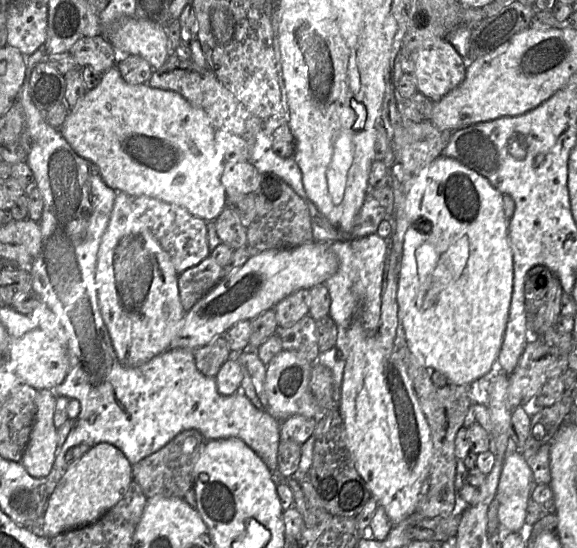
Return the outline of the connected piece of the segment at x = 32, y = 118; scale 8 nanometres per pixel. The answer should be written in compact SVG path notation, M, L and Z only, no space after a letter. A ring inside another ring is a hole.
M43 46L43 47L42 47L42 48L40 48L40 49L38 49L38 50L37 50L37 51L36 51L36 52L35 52L35 53L33 53L33 54L32 54L32 55L30 55L30 56L28 56L28 57L27 57L27 58L26 58L26 62L27 62L27 72L26 72L26 78L25 78L25 82L24 82L24 84L23 84L23 85L22 85L22 87L21 87L21 89L20 89L20 92L19 92L19 94L18 94L18 97L17 97L17 101L18 101L18 102L20 102L20 104L21 104L21 106L22 106L22 108L23 108L23 111L24 111L24 114L25 114L25 130L24 130L24 132L23 132L23 134L22 134L22 136L21 136L21 148L23 148L23 149L24 149L24 151L25 151L25 152L26 152L26 153L27 153L27 165L28 165L28 166L29 166L29 167L30 167L30 169L31 169L31 171L32 171L32 173L33 173L33 176L34 176L34 178L35 178L35 180L36 180L36 183L37 183L37 191L38 191L38 193L39 193L39 195L40 195L40 196L41 196L41 197L42 197L42 199L43 199L43 202L44 202L44 208L43 208L43 215L42 215L42 219L41 219L41 222L40 222L40 224L39 224L39 227L40 227L40 230L41 230L41 233L42 233L42 237L43 237L43 248L42 248L42 251L41 251L41 253L40 253L40 255L39 255L39 256L40 256L40 257L41 257L41 259L42 259L42 265L41 265L41 267L40 267L40 269L39 269L39 270L38 270L38 271L37 271L37 272L31 272L31 276L32 276L32 277L34 277L34 292L35 292L35 296L34 296L34 297L37 297L37 298L38 298L38 299L39 299L39 300L40 300L40 301L41 301L41 302L42 302L42 303L44 303L44 304L45 304L45 305L46 305L46 306L47 306L47 308L48 308L48 309L49 309L49 310L50 310L50 311L51 311L51 312L52 312L52 313L53 313L53 314L54 314L54 315L55 315L55 316L56 316L56 318L57 318L57 320L58 320L58 321L59 321L59 323L60 323L60 324L61 324L61 326L62 326L62 328L63 328L63 330L64 330L64 332L65 332L65 334L66 334L66 337L67 337L67 354L68 354L68 359L69 359L69 366L68 366L68 370L67 370L67 373L66 373L66 376L65 376L65 378L64 378L64 380L63 380L63 381L62 381L62 382L61 382L61 383L60 383L60 384L58 384L58 385L56 385L56 386L54 386L54 387L53 387L53 388L52 388L52 389L50 389L50 390L51 390L51 391L52 391L52 392L53 392L53 393L54 393L54 395L55 395L55 397L56 397L56 396L65 396L65 397L68 397L68 398L71 398L71 399L77 399L77 400L78 400L78 401L79 401L79 402L80 402L80 413L79 413L79 415L78 415L78 416L77 416L77 418L76 418L76 419L75 419L75 420L74 420L74 424L73 424L73 427L72 427L72 428L71 428L71 430L70 430L70 432L69 432L69 434L68 434L68 435L67 435L67 437L66 437L66 441L65 441L65 443L64 443L64 444L63 444L63 446L62 446L62 447L61 447L61 450L60 450L60 452L62 452L62 454L64 454L64 453L65 453L65 452L66 452L66 451L67 451L67 450L68 450L68 449L69 449L69 448L70 448L70 447L73 447L73 446L75 446L75 445L78 445L78 444L95 444L95 443L98 443L98 442L100 442L100 441L105 441L105 442L108 442L108 443L110 443L110 444L112 444L112 445L114 445L114 446L115 446L115 447L117 447L117 448L118 448L118 449L119 449L119 450L120 450L120 451L121 451L121 452L122 452L122 453L123 453L123 454L124 454L124 455L125 455L125 457L126 457L126 458L127 458L127 459L128 459L128 460L129 460L129 462L130 462L130 464L132 464L132 465L134 465L134 464L136 464L136 463L137 463L137 462L139 462L139 461L140 461L140 460L141 460L141 459L143 459L143 458L145 458L145 457L147 457L147 456L149 456L149 455L151 455L151 454L152 454L152 453L154 453L154 452L156 452L156 451L157 451L157 450L159 450L159 449L161 449L161 448L162 448L162 447L163 447L163 446L164 446L164 445L166 445L166 444L167 444L167 443L168 443L168 442L169 442L169 441L170 441L170 440L171 440L171 439L172 439L172 438L173 438L173 437L174 437L174 436L175 436L175 435L176 435L176 434L177 434L177 433L179 433L179 432L180 432L180 431L183 431L183 430L186 430L186 429L195 429L195 430L198 430L198 431L199 431L199 432L200 432L200 433L201 433L201 434L202 434L202 435L203 435L203 437L204 437L204 438L205 438L205 439L206 439L206 440L207 440L207 441L209 441L209 440L215 440L215 439L222 439L222 438L229 438L229 437L233 437L233 438L239 438L239 439L240 439L240 440L242 440L242 441L244 441L244 442L245 442L245 443L246 443L246 444L247 444L247 445L248 445L248 446L249 446L249 447L250 447L250 448L252 448L252 449L253 449L253 450L254 450L254 451L255 451L255 452L256 452L256 453L257 453L257 454L258 454L258 455L259 455L259 456L260 456L260 457L261 457L261 459L262 459L262 460L263 460L263 461L264 461L264 463L265 463L265 464L266 464L266 465L267 465L267 467L268 467L268 468L269 468L269 470L270 470L270 471L271 471L271 473L272 473L272 475L273 475L273 478L274 478L274 480L275 480L275 481L276 481L276 483L277 483L277 485L279 485L279 484L286 484L286 485L287 485L287 486L289 486L289 487L290 487L290 488L291 488L291 489L292 489L292 491L293 491L293 495L294 495L294 507L295 507L295 508L296 508L296 509L297 509L297 510L298 510L298 511L299 511L299 512L300 512L300 513L301 513L301 515L302 515L302 517L303 517L303 520L304 520L304 526L305 526L305 527L307 527L307 528L313 528L313 527L316 527L316 526L318 526L318 525L319 525L319 524L320 524L320 523L321 523L321 522L328 522L328 521L329 521L329 520L330 520L330 518L331 518L331 517L332 517L332 515L331 515L331 514L330 514L330 513L329 513L329 512L328 512L328 511L327 511L327 510L326 510L326 509L325 509L325 508L324 508L324 507L323 507L323 506L321 506L321 505L320 505L320 503L319 503L319 499L318 499L318 497L317 497L317 493L316 493L316 491L315 491L315 489L314 489L314 488L313 488L313 486L312 486L312 484L311 484L311 482L310 482L310 478L309 478L309 473L308 473L308 474L307 474L307 479L294 479L294 478L291 478L291 477L289 477L289 478L286 478L286 477L284 477L284 476L283 476L283 475L282 475L282 474L281 474L281 473L280 473L280 472L279 472L279 470L278 470L278 446L279 446L279 443L280 443L280 440L281 440L281 439L280 439L280 422L279 422L279 421L278 421L278 420L276 420L276 419L275 419L275 418L274 418L274 417L272 417L272 416L271 416L271 415L270 415L270 414L269 414L269 413L268 413L268 412L266 412L266 411L261 411L261 410L258 410L258 409L257 409L257 408L256 408L256 407L255 407L255 406L254 406L254 405L253 405L253 404L252 404L252 403L251 403L251 402L250 402L250 400L249 400L249 399L248 399L248 398L247 398L247 397L246 397L246 396L245 396L245 395L244 395L244 394L243 394L243 393L242 393L242 392L240 392L240 391L239 391L239 390L238 390L238 391L237 391L237 392L235 392L235 393L234 393L234 394L231 394L231 395L222 395L222 394L220 394L220 393L219 393L219 392L218 392L218 391L217 391L217 388L216 388L216 383L215 383L215 379L214 379L214 377L208 377L208 376L206 376L206 375L203 375L203 374L202 374L202 373L201 373L201 372L200 372L200 371L199 371L199 370L198 370L198 369L197 369L197 367L196 367L196 365L195 365L195 361L194 361L194 356L193 356L193 352L192 352L192 350L189 350L189 349L183 349L183 348L171 348L171 349L167 349L167 350L165 350L165 351L164 351L164 352L162 352L162 353L160 353L160 354L158 354L158 355L156 355L156 356L154 356L154 357L152 357L152 358L151 358L151 359L149 359L149 360L148 360L148 361L146 361L146 362L144 362L144 363L142 363L142 364L140 364L140 365L138 365L138 366L126 366L126 365L124 365L124 364L122 364L122 363L120 363L120 362L119 362L119 361L118 361L118 359L117 359L117 357L116 357L116 355L115 355L115 352L114 352L114 349L113 349L113 346L112 346L112 343L111 343L111 340L110 340L110 337L109 337L109 334L108 334L108 331L107 331L107 329L106 329L106 327L105 327L105 325L104 325L104 322L103 322L103 319L102 319L102 316L101 316L101 313L100 313L100 309L99 309L99 305L98 305L98 298L97 298L97 290L96 290L96 284L95 284L95 271L96 271L96 265L97 265L97 260L98 260L98 252L99 252L99 248L100 248L100 245L101 245L101 242L102 242L102 239L103 239L103 237L104 237L104 235L105 235L105 234L106 234L106 232L107 232L107 229L108 229L108 226L109 226L109 222L110 222L110 219L111 219L111 215L112 215L112 212L113 212L113 208L114 208L114 205L115 205L115 202L116 202L116 199L117 199L117 193L116 193L116 192L115 192L115 191L114 191L114 190L113 190L113 189L112 189L112 188L111 188L111 187L110 187L110 186L108 186L108 184L107 184L107 183L106 183L106 181L105 181L105 180L104 180L104 178L103 178L103 176L102 176L102 174L101 174L101 172L100 172L100 170L99 170L99 169L98 169L98 168L97 168L97 167L96 167L96 166L95 166L95 165L93 165L93 164L91 164L91 163L89 163L89 162L87 162L87 161L86 161L86 160L84 160L84 159L83 159L83 158L81 158L81 157L80 157L80 156L78 156L78 155L77 155L77 154L76 154L76 152L75 152L75 151L74 151L74 150L73 150L73 149L72 149L72 148L71 148L71 146L70 146L70 145L69 145L69 144L68 144L68 143L67 143L67 142L66 142L66 140L65 140L65 139L64 139L64 137L63 137L63 136L62 136L62 134L61 134L61 133L60 133L60 132L59 132L59 131L57 131L57 130L55 130L55 129L54 129L54 128L52 128L52 127L51 127L51 126L50 126L50 125L49 125L49 124L48 124L48 123L47 123L47 121L46 121L46 118L45 118L45 116L44 116L44 115L43 115L43 114L42 114L42 113L41 113L41 112L40 112L40 110L39 110L39 109L38 109L38 108L37 108L37 107L36 107L36 106L35 106L35 104L34 104L34 103L33 103L33 101L32 101L32 99L31 99L31 97L30 97L30 91L29 91L29 77L30 77L30 71L31 71L31 70L32 70L32 69L33 69L33 68L34 68L34 67L35 67L35 66L36 66L36 65L38 65L38 64L39 64L39 63L41 63L41 62L47 62L47 58L48 58L48 56L49 56L49 55L48 55L48 54L47 54L47 53L46 53L46 51L45 51L45 48L44 48L44 46ZM96 413L98 413L98 414L99 414L99 418L100 418L100 421L98 421L98 422L91 422L91 423L90 423L90 424L89 424L89 425L88 425L88 426L87 426L87 422L86 422L86 419L87 419L87 418L88 418L88 417L90 417L90 416L93 416L93 415L95 415L95 414L96 414Z

